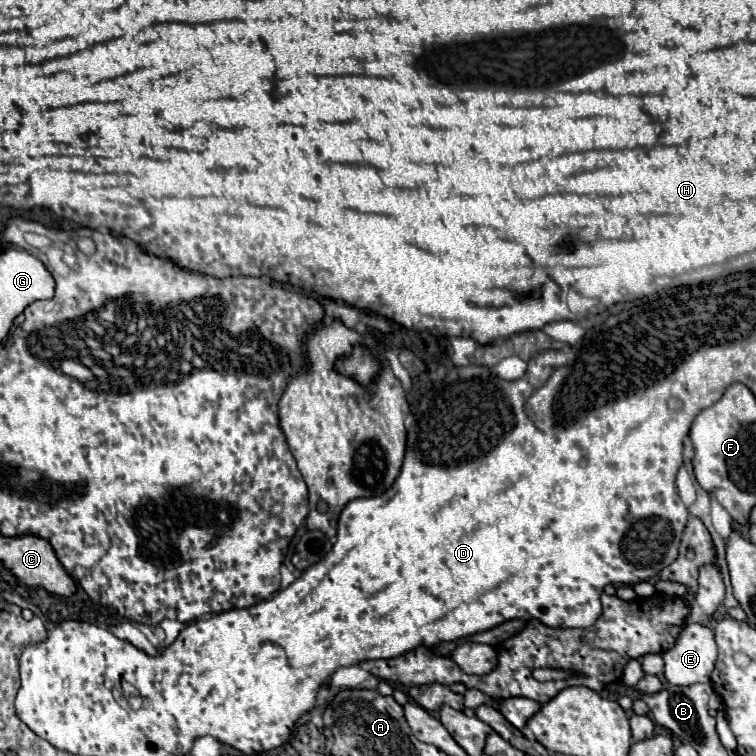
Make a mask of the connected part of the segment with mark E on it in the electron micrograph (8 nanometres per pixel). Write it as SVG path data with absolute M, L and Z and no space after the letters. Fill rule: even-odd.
M686 624L676 644L662 654L664 676L676 686L710 682L716 656L718 646L714 630L704 624Z

